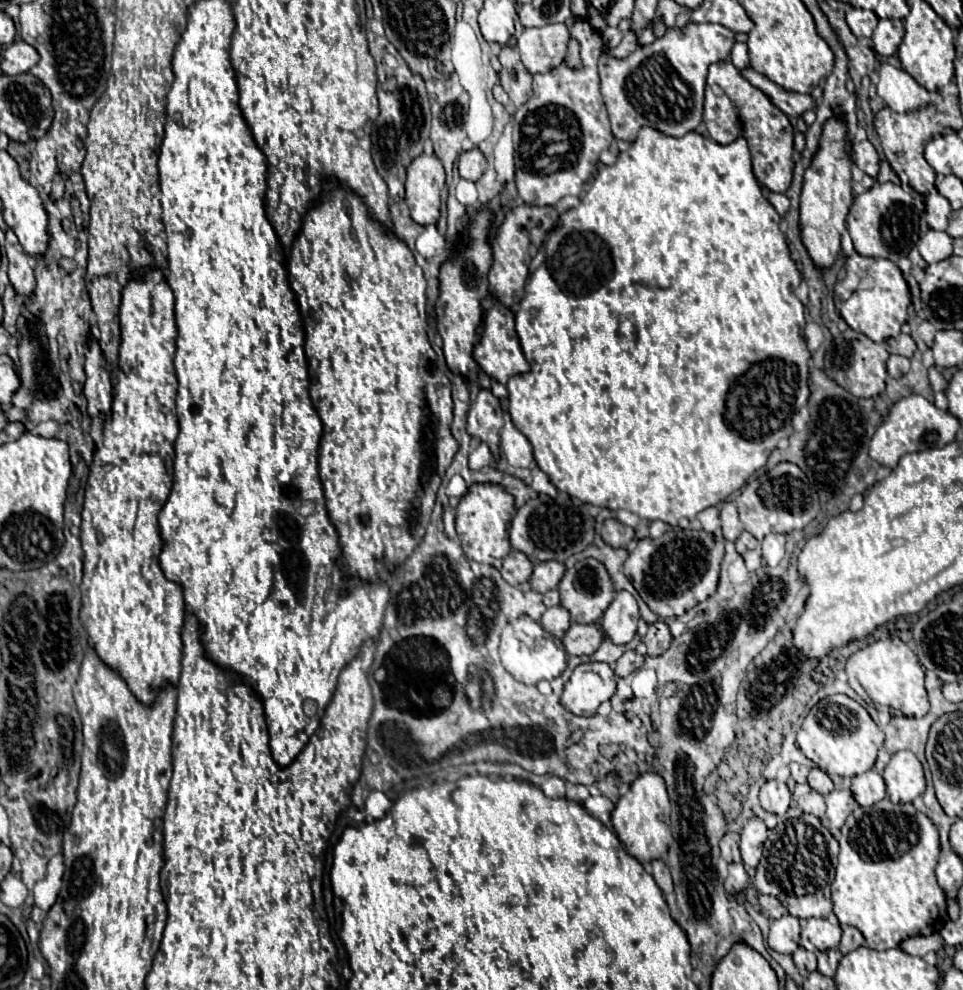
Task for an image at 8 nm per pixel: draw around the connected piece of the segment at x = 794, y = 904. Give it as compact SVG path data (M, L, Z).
M801 814L799 818L791 818L769 830L769 836L763 844L763 858L759 862L753 884L759 890L759 894L775 896L795 918L827 918L833 906L829 888L835 878L835 866L831 860L837 858L837 854L839 854L839 844L833 838L833 834L819 822L819 818L811 814Z

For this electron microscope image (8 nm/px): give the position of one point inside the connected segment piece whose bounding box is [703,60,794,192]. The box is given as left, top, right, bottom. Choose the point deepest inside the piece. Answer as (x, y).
(733, 108)

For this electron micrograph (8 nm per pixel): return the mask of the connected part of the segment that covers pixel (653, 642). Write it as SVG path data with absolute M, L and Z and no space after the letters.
M665 622L649 624L649 630L647 630L647 636L643 638L643 644L647 646L647 656L663 654L671 644L671 634L669 634L667 624Z

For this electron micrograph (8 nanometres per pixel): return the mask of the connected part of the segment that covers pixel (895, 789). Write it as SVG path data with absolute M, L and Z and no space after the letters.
M901 750L891 756L891 762L883 770L887 796L893 804L913 802L925 790L923 766L913 752Z

